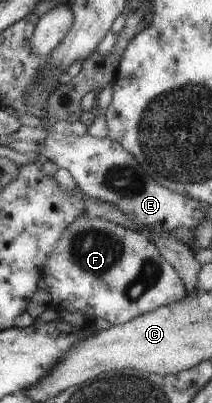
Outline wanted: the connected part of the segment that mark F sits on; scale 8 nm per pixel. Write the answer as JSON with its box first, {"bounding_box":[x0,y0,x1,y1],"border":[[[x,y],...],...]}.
{"bounding_box":[42,215,187,325],"border":[[[80,215],[74,219],[70,224],[64,228],[60,238],[56,241],[54,248],[48,255],[46,261],[44,261],[42,268],[42,278],[48,286],[50,307],[53,308],[58,314],[62,310],[67,310],[68,312],[77,311],[82,315],[86,316],[89,321],[93,322],[95,318],[104,318],[106,322],[110,322],[112,325],[119,325],[131,318],[140,316],[145,312],[151,311],[152,309],[158,308],[162,305],[167,305],[181,298],[184,298],[187,294],[187,290],[180,280],[180,277],[176,274],[176,271],[170,264],[168,264],[159,253],[159,250],[154,246],[154,243],[147,238],[146,235],[142,234],[140,231],[134,231],[132,229],[126,229],[117,225],[116,223],[111,223],[109,220],[103,219],[102,217],[86,217]]]}

